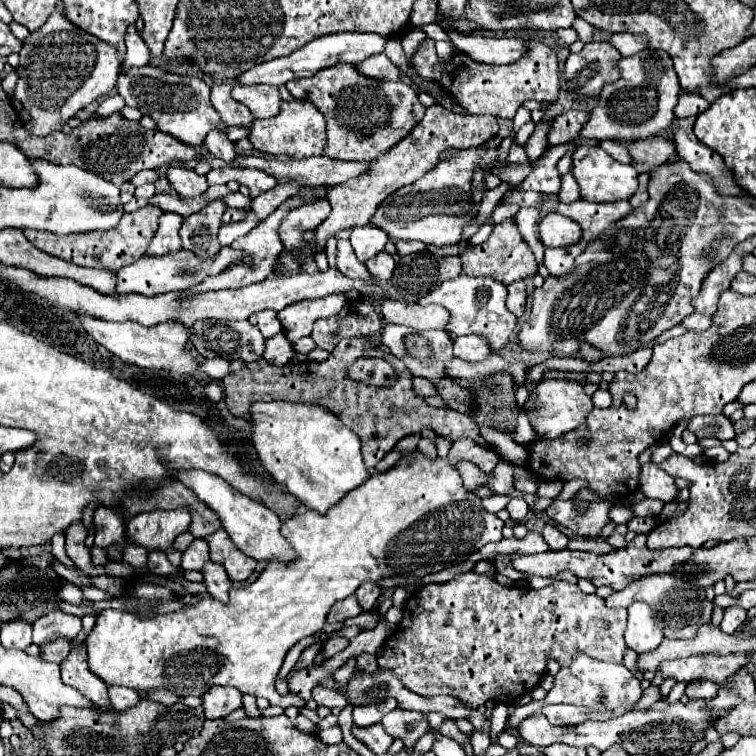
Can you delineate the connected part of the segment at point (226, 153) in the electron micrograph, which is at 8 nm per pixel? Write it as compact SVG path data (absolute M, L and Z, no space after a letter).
M219 123L217 129L213 129L207 135L207 139L205 139L203 145L211 151L211 155L223 159L225 163L231 163L233 157L237 157L237 153L235 153L235 145L225 137L225 131L227 131L225 123Z

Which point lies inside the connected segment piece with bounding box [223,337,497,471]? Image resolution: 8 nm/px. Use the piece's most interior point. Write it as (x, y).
(381, 416)

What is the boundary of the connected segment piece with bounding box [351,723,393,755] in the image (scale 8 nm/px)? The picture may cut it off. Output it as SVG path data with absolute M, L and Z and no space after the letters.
M373 723L369 727L357 727L353 725L353 735L363 741L373 753L377 755L385 755L389 751L389 745L393 743L393 737L385 733L385 729L381 727L381 723Z

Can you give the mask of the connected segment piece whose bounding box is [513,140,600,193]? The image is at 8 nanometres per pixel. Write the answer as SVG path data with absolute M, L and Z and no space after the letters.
M576 140L574 145L571 143L565 143L565 145L555 145L555 147L549 147L541 157L539 161L533 163L533 171L531 175L517 187L513 189L531 189L531 191L539 191L539 193L559 193L559 187L561 187L561 177L557 173L557 161L563 157L563 153L570 148L585 145L587 147L599 146L600 142L595 140L579 141Z

